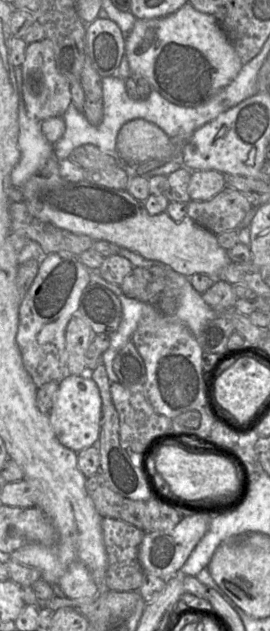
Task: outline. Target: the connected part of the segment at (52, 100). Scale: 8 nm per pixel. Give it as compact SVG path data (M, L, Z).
M45 38L27 45L25 60L20 67L28 116L40 122L51 117L63 117L72 102L70 82L57 69L52 42Z

